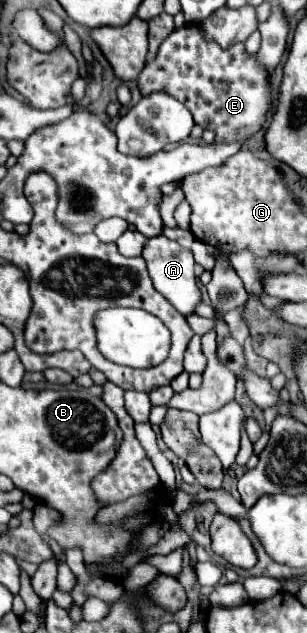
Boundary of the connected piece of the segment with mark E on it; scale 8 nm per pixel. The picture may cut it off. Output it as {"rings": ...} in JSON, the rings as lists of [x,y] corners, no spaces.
{"rings":[[[198,26],[174,30],[164,40],[156,60],[140,72],[138,88],[142,94],[148,94],[148,90],[168,90],[168,94],[192,110],[198,126],[214,130],[216,140],[222,142],[248,140],[262,128],[270,112],[270,80],[256,62],[256,56],[248,56],[244,46],[230,46],[228,50],[208,46],[200,38]]]}

